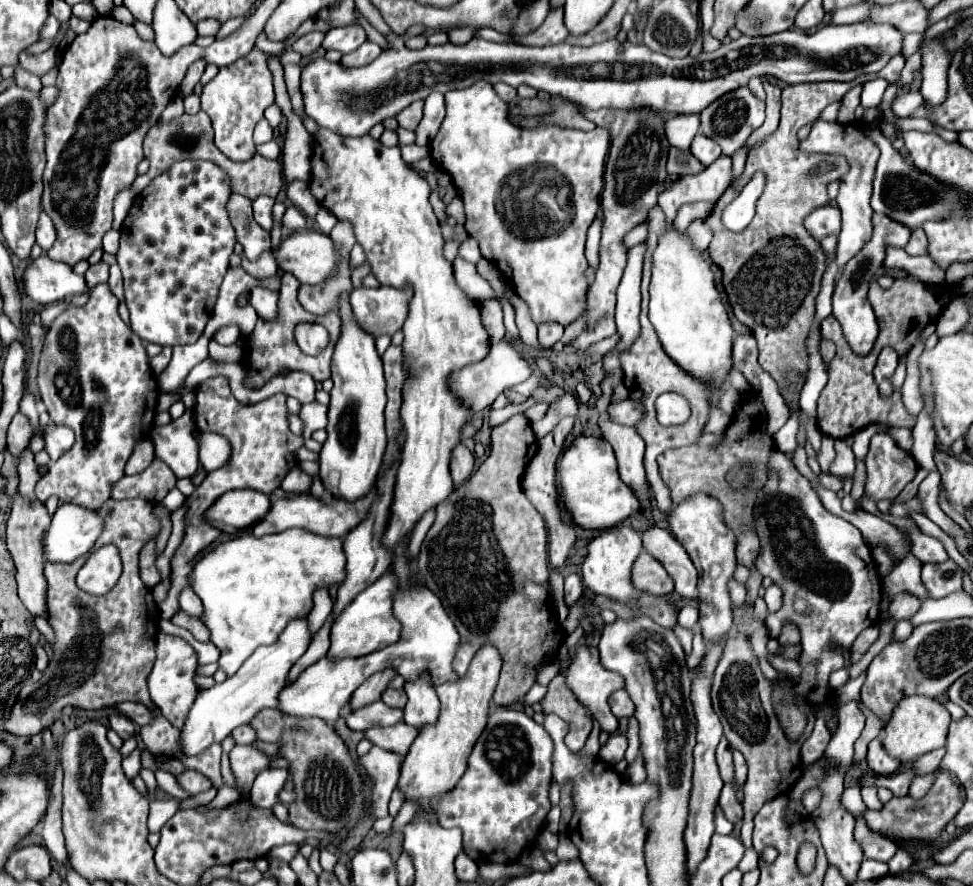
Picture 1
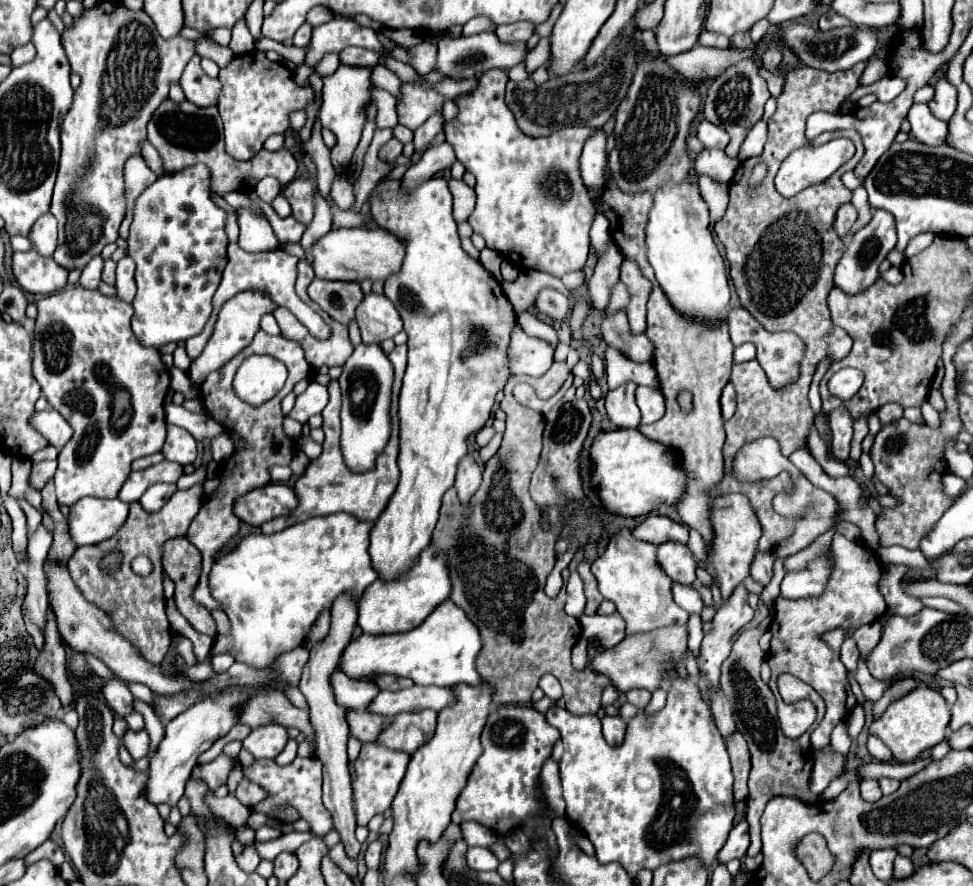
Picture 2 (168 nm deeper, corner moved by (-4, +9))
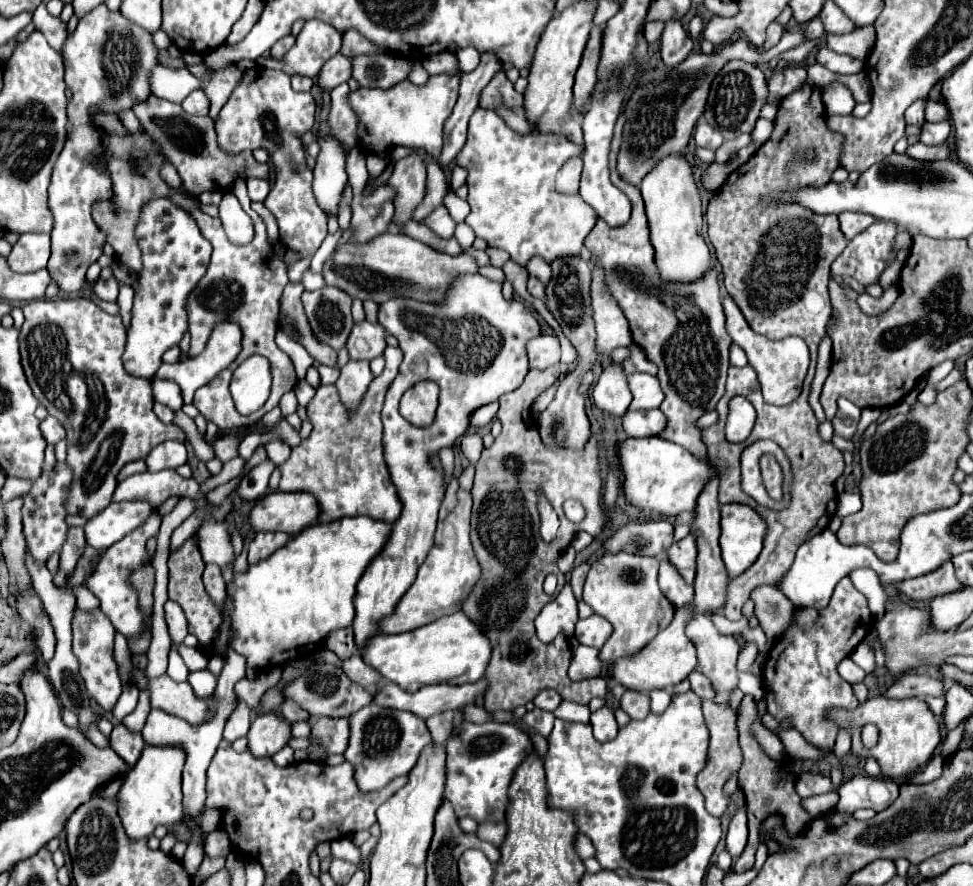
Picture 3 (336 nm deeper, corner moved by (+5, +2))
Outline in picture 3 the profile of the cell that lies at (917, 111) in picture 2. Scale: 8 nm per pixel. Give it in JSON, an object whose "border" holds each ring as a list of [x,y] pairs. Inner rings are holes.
{"border":[[[927,97],[925,99],[917,99],[913,101],[907,111],[905,111],[905,121],[909,125],[923,125],[925,123],[925,103],[927,103]]]}

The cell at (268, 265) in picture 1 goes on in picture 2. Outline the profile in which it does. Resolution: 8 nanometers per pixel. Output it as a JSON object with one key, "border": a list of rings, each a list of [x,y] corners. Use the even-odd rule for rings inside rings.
{"border":[[[252,210],[238,212],[238,226],[240,226],[240,246],[246,252],[272,252],[278,248],[278,238],[272,232],[268,220],[256,216]]]}

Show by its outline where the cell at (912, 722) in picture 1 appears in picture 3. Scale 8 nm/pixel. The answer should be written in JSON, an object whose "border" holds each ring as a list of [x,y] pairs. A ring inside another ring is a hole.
{"border":[[[883,695],[871,697],[865,703],[859,703],[853,711],[845,709],[829,709],[829,719],[839,727],[851,733],[851,753],[865,761],[869,757],[877,759],[881,765],[881,775],[885,779],[901,779],[917,773],[927,761],[933,757],[937,745],[941,743],[939,723],[925,701],[911,697],[911,699],[887,699]],[[865,723],[873,723],[879,729],[879,743],[873,749],[865,749],[861,745],[861,727]]]}

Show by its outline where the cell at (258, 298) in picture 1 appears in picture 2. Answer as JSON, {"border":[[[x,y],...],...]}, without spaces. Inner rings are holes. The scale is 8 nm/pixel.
{"border":[[[240,292],[238,296],[234,296],[230,302],[224,304],[224,308],[220,310],[218,314],[218,322],[216,322],[216,328],[214,328],[214,334],[212,338],[208,340],[204,352],[192,362],[192,366],[188,368],[190,372],[190,378],[194,382],[200,382],[204,380],[210,372],[218,370],[220,366],[224,366],[232,356],[236,356],[242,348],[246,348],[254,334],[260,330],[260,318],[264,314],[272,314],[278,306],[270,300],[270,296],[266,296],[266,292]]]}

